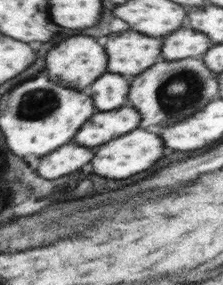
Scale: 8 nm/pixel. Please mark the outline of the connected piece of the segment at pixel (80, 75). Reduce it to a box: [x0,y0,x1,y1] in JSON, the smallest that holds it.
[47,36,107,91]

